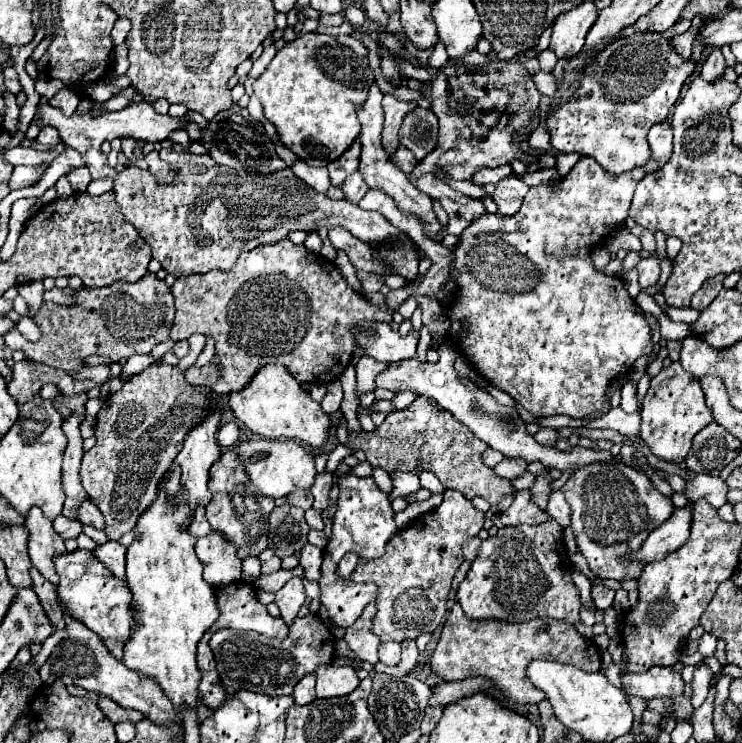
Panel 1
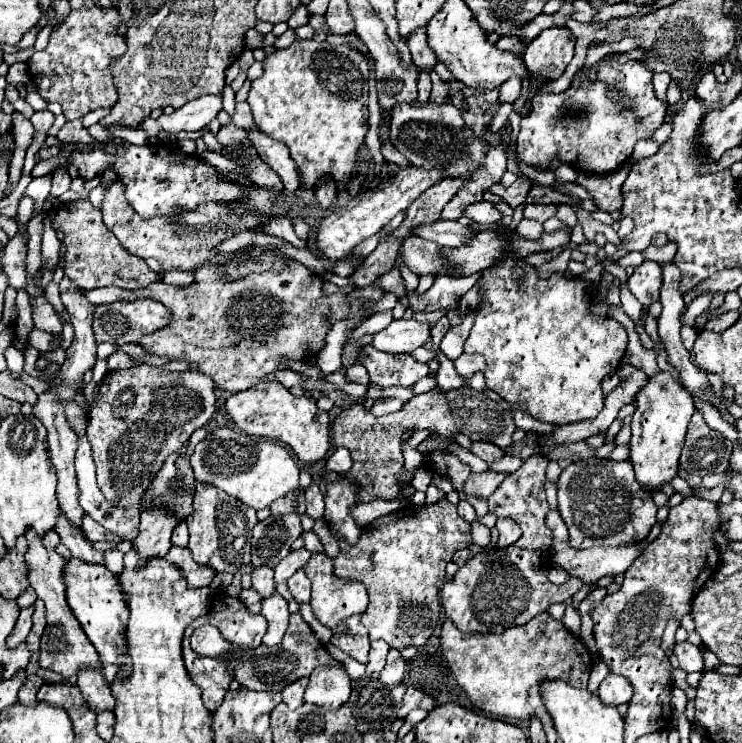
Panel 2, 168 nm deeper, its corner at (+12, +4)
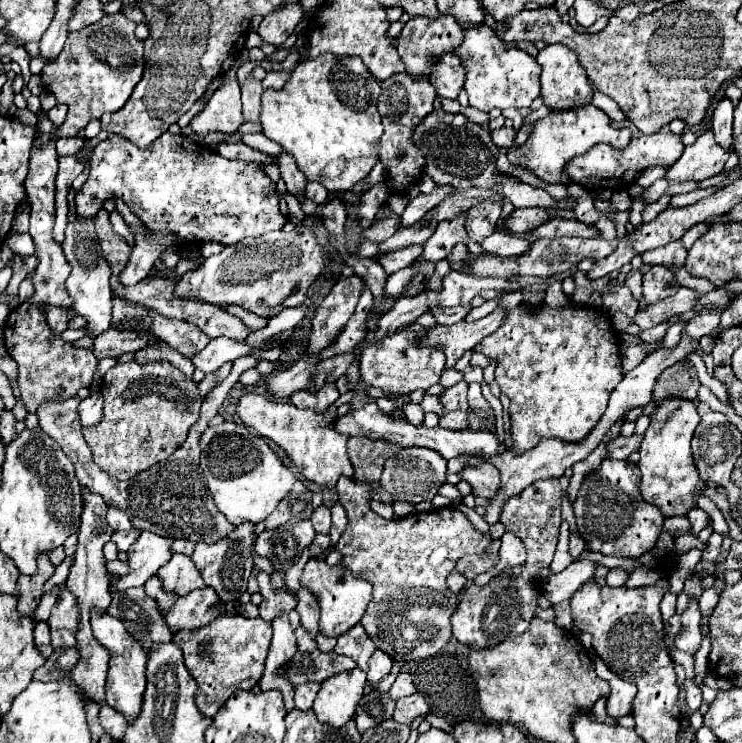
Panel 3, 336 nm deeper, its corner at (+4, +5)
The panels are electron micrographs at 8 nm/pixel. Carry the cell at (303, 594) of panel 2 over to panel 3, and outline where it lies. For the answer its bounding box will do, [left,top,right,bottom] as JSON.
[296,588,320,638]

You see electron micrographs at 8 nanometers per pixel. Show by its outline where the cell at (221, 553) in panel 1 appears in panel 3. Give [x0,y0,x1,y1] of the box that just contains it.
[158,554,204,596]

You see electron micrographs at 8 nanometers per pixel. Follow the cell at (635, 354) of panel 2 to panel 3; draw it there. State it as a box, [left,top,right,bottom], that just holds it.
[652,360,700,402]

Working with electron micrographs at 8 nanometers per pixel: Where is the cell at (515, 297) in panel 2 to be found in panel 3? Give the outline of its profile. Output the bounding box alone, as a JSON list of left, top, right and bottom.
[474,300,622,452]

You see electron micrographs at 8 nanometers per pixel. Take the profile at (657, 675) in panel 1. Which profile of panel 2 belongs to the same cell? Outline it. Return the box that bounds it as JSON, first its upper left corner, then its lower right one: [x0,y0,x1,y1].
[598,673,634,705]

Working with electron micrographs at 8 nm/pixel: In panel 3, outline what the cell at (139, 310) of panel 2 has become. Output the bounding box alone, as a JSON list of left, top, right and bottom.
[150,312,210,358]

